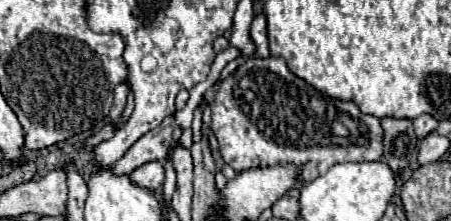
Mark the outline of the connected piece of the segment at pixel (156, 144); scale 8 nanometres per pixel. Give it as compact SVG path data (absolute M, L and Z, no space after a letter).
M166 116L162 124L150 132L146 132L140 140L136 140L130 150L114 164L116 174L130 174L146 162L164 160L170 144L172 144L172 130L174 130L174 116Z

